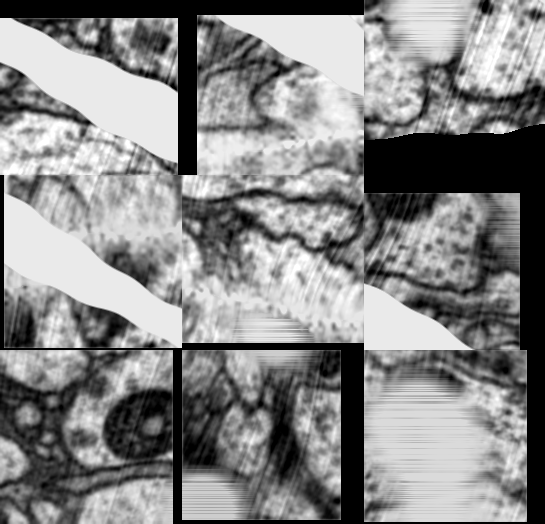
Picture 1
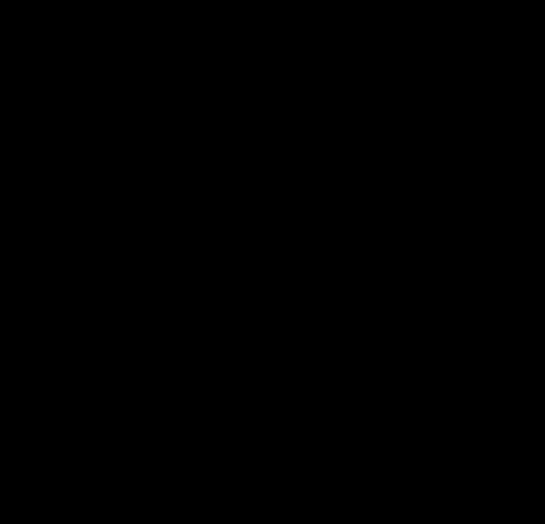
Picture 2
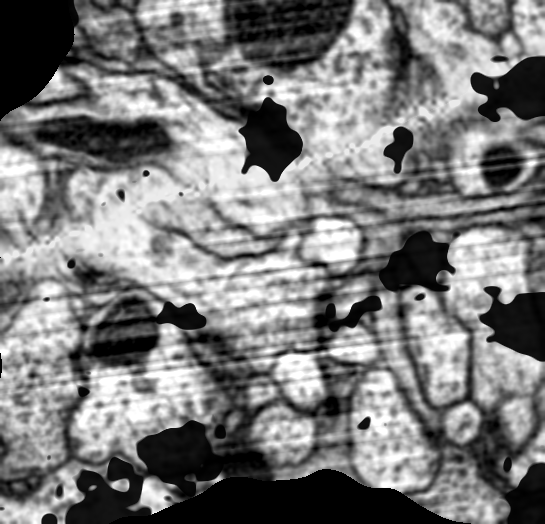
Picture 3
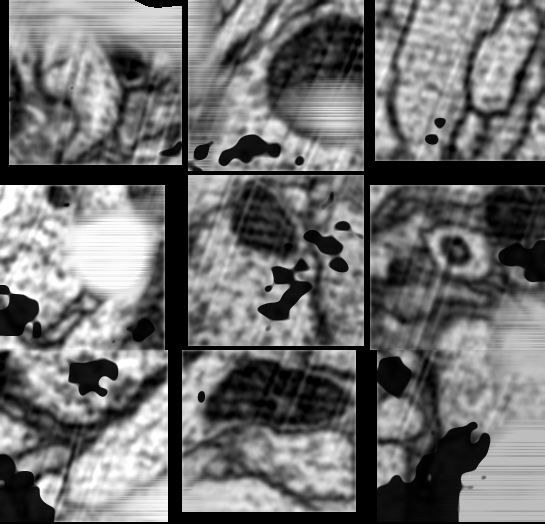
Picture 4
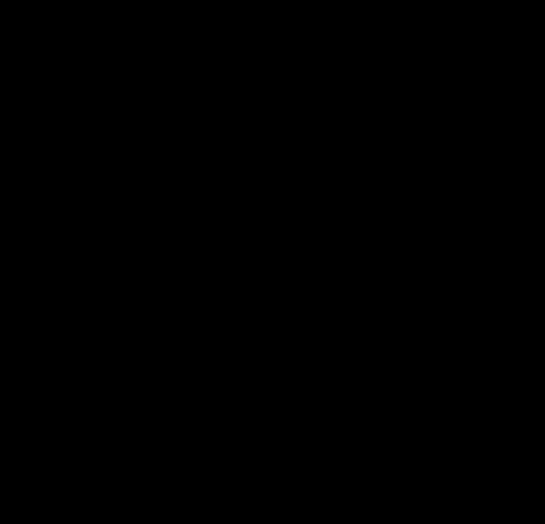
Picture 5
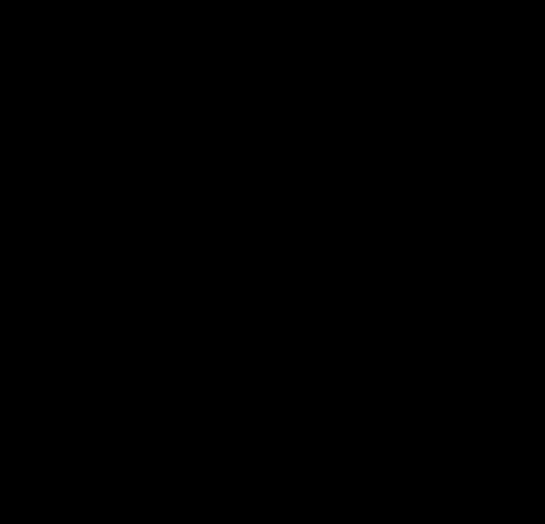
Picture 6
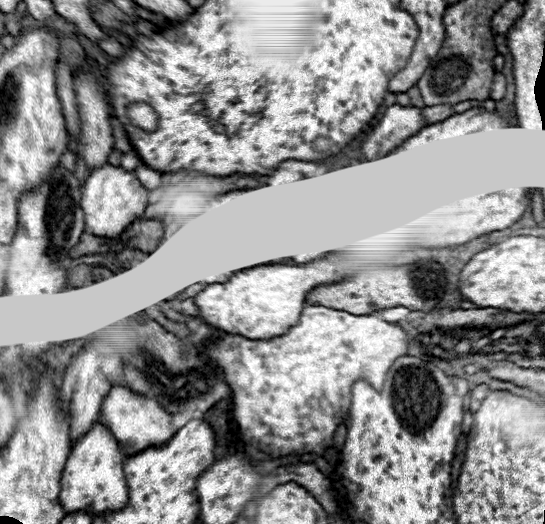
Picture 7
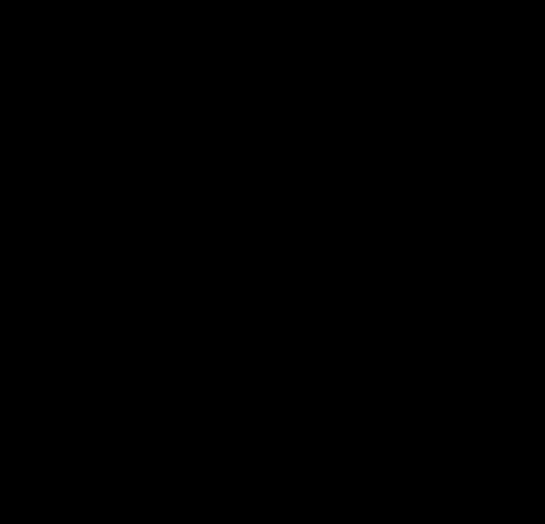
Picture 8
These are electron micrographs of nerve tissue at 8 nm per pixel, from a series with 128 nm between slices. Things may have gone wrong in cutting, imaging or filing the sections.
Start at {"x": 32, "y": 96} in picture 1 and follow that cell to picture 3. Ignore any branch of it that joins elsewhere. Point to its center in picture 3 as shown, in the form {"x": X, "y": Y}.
{"x": 115, "y": 27}

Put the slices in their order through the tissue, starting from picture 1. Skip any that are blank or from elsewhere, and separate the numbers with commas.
1, 3, 4, 7

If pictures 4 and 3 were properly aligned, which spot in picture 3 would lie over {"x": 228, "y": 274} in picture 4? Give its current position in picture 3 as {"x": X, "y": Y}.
{"x": 161, "y": 381}

